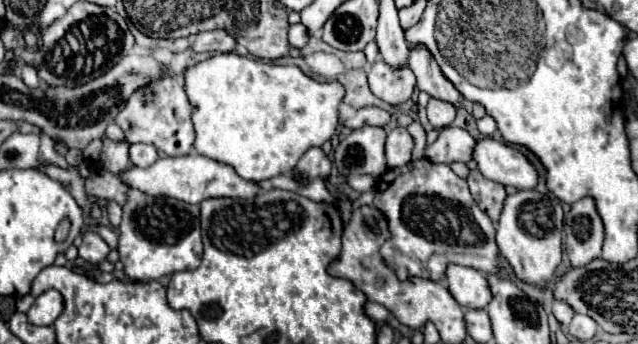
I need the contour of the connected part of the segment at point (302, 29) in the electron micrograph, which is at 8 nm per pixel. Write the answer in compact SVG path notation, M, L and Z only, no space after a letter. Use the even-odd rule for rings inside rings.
M297 23L297 25L293 25L289 29L289 43L293 47L297 47L297 49L303 49L309 43L309 37L311 35L309 35L309 31L307 31L307 27L303 23Z

